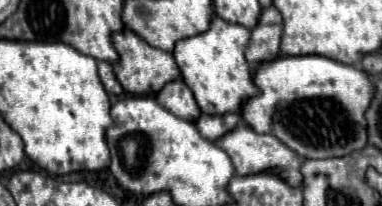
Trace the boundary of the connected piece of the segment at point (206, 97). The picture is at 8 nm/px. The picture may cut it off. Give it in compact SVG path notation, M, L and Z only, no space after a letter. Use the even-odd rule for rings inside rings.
M215 16L207 32L177 42L173 54L177 66L181 68L181 78L193 90L203 114L221 116L227 112L239 112L249 98L259 94L259 88L253 80L253 70L245 60L245 48L249 44L249 38L251 32L247 28Z

